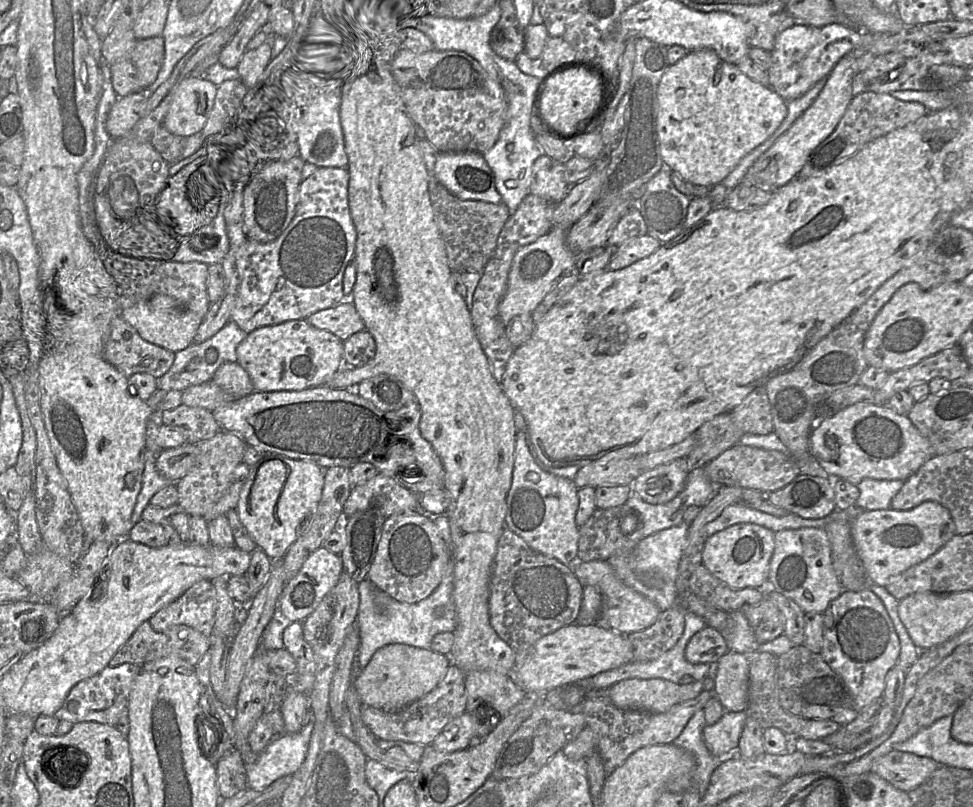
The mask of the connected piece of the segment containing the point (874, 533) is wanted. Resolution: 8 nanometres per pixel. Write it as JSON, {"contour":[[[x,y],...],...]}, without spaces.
{"contour":[[[933,501],[923,502],[907,511],[864,511],[851,522],[850,534],[870,583],[881,587],[886,587],[891,578],[932,556],[956,535],[949,510]]]}

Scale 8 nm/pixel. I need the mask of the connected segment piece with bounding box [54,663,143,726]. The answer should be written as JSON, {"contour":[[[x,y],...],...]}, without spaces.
{"contour":[[[131,663],[116,667],[108,665],[100,673],[76,684],[54,715],[59,720],[67,720],[73,724],[92,721],[116,726],[119,718],[128,714],[129,694],[142,665]]]}

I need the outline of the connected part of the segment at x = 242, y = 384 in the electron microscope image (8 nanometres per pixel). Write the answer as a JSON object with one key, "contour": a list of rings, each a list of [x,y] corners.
{"contour":[[[238,362],[223,363],[218,367],[211,381],[234,399],[246,397],[255,391],[249,374]]]}

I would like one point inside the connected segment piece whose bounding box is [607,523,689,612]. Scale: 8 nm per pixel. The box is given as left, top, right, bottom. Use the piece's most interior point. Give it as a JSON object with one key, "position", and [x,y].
{"position":[651,569]}

